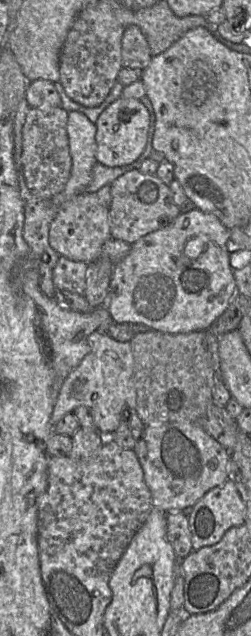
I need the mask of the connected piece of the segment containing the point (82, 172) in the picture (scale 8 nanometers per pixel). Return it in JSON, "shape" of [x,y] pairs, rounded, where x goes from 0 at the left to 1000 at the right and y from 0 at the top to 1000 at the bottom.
{"shape":[[[311,175],[271,176],[267,209],[287,266],[255,299],[203,313],[227,325],[331,303],[359,289],[386,255],[382,206],[382,193],[367,193],[343,181]]]}

